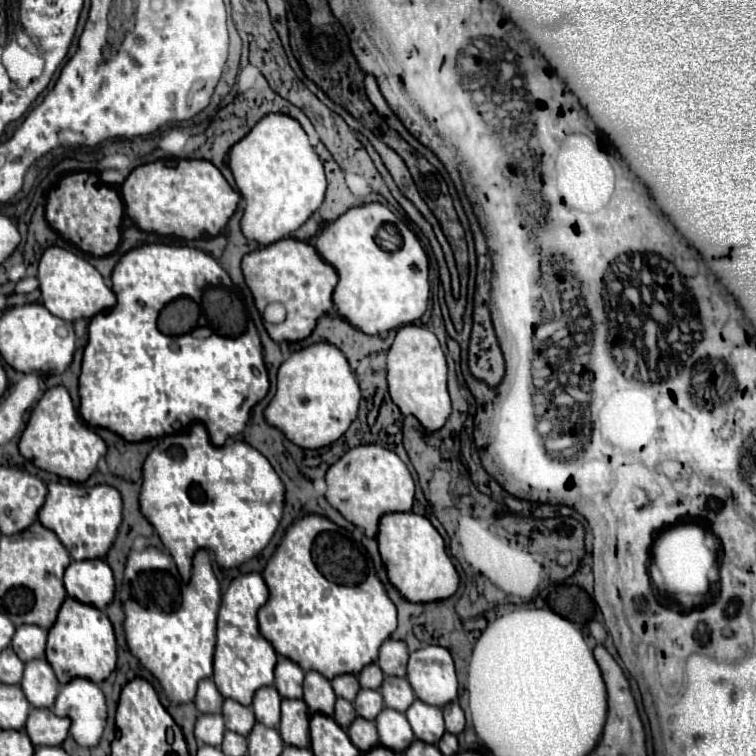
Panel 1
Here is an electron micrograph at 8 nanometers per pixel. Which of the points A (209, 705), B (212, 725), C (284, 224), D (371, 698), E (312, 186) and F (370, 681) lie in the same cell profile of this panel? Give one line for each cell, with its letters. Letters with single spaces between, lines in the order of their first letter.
A
B
C E
D
F

